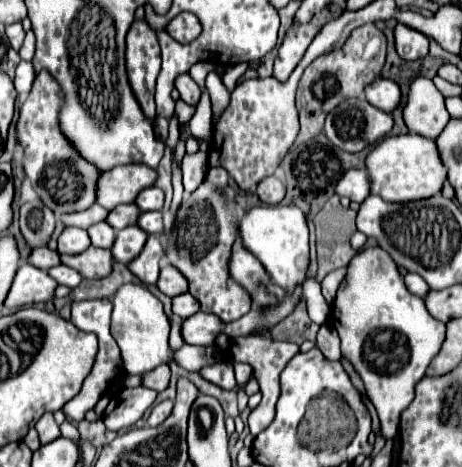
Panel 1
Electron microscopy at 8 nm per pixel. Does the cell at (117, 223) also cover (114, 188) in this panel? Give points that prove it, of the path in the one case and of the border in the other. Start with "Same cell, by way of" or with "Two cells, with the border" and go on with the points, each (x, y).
Two cells, with the border (109, 212), (112, 209), (114, 209), (116, 205), (134, 203)

